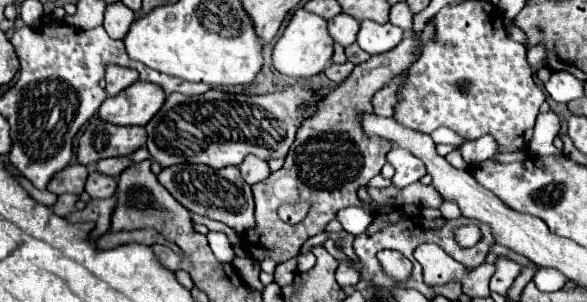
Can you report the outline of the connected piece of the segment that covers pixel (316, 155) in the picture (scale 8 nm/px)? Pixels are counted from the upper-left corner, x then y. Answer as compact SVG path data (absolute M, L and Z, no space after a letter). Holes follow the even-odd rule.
M433 17L425 23L423 31L419 35L405 35L403 41L393 47L391 51L387 53L379 53L379 55L373 55L369 61L357 65L353 69L353 73L343 81L339 83L329 95L323 97L323 101L319 99L319 103L315 105L315 111L311 113L311 117L305 117L301 121L301 127L297 129L297 135L295 135L295 141L285 157L285 163L279 171L271 173L265 181L253 185L253 197L255 197L255 227L247 229L245 235L243 235L243 243L249 251L249 257L253 257L255 261L263 261L263 259L273 259L277 265L295 257L299 253L299 247L313 235L325 231L325 225L335 217L335 213L343 207L349 207L349 205L359 205L359 197L357 197L357 189L359 185L367 185L371 177L379 175L381 167L385 165L385 155L387 151L391 149L391 145L387 145L387 141L379 139L379 137L363 137L363 131L361 131L361 125L359 125L359 113L371 113L373 111L373 105L371 105L371 99L375 95L375 91L379 91L381 87L385 87L391 79L395 79L399 73L407 71L411 67L411 63L415 59L419 59L421 55L421 49L429 43L429 41L435 41L435 23L433 23ZM307 201L311 205L307 217L297 223L297 225L291 225L291 223L285 223L279 219L277 215L277 209L283 205L283 203L303 203Z

